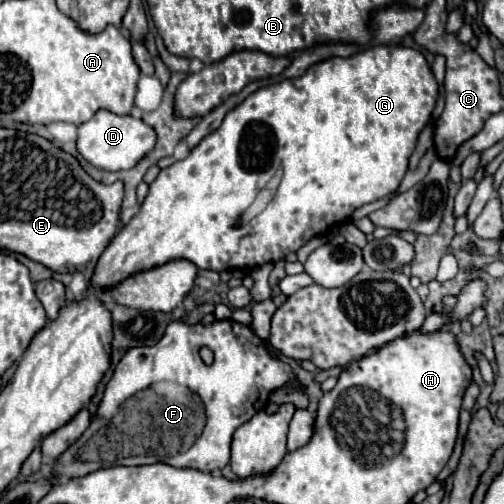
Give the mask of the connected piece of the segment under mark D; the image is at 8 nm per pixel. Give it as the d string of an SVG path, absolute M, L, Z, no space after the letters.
M96 111L96 115L78 127L76 149L78 153L104 171L122 171L132 169L146 153L152 151L156 143L156 133L142 119L134 119L132 115L114 115L110 111Z

